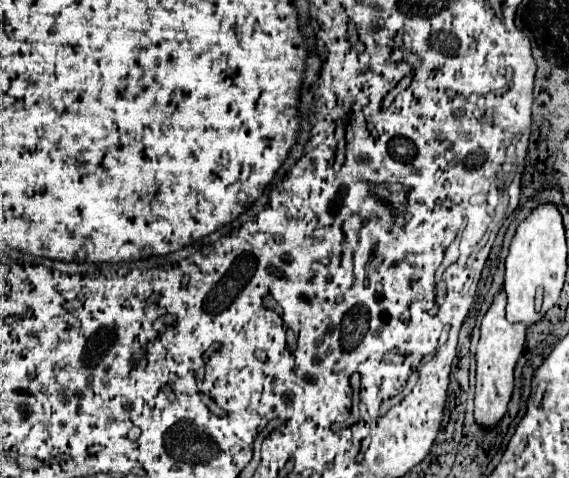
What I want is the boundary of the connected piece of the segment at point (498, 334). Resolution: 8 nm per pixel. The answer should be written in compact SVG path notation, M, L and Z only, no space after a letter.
M504 288L494 296L488 312L482 318L480 326L480 342L476 348L476 422L492 428L498 424L498 420L506 414L506 404L512 396L512 386L514 386L514 366L516 360L522 354L524 348L524 336L526 336L526 326L524 324L512 324L504 316L506 308L506 296Z

